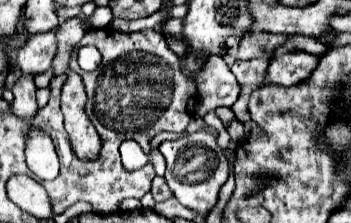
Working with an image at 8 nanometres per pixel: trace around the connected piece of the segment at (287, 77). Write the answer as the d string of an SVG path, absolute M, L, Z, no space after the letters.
M286 52L282 56L274 56L266 68L264 86L276 84L276 86L296 86L302 84L302 80L308 80L312 72L316 70L316 60L320 56L308 54L308 52Z

